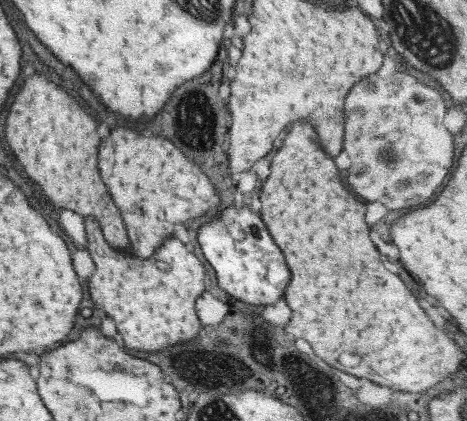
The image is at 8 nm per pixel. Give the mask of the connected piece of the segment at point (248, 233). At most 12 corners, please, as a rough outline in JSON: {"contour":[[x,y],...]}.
{"contour":[[247,203],[198,229],[218,286],[276,304],[290,270]]}

